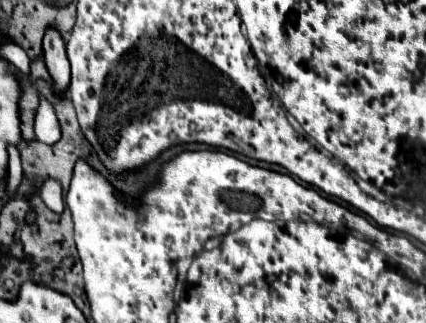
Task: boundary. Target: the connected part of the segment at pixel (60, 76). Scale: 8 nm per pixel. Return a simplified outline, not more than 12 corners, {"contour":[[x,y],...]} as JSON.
{"contour":[[56,27],[44,35],[44,61],[58,93],[70,83],[66,41]]}

